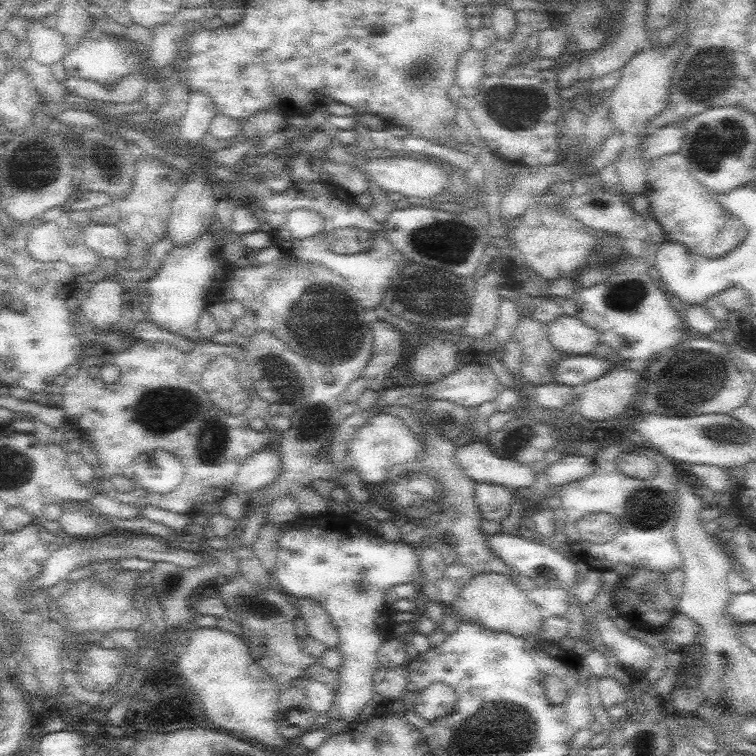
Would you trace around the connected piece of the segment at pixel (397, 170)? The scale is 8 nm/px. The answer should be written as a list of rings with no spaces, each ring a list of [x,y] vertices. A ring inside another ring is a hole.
[[[405,156],[365,160],[367,178],[385,192],[399,192],[413,198],[433,198],[447,188],[447,172],[425,160]]]

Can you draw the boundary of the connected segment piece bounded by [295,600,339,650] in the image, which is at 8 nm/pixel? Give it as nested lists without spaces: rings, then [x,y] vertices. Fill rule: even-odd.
[[[295,600],[299,616],[305,620],[307,636],[315,642],[321,642],[327,646],[327,650],[339,646],[339,632],[333,626],[327,610],[311,600]]]

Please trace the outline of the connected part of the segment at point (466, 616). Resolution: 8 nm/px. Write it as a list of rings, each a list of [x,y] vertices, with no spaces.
[[[479,574],[477,578],[471,578],[461,590],[459,598],[453,602],[453,610],[463,620],[479,622],[489,630],[513,634],[515,638],[539,640],[543,622],[545,622],[545,616],[541,614],[539,604],[535,604],[527,592],[519,590],[517,578],[505,576],[505,574]]]

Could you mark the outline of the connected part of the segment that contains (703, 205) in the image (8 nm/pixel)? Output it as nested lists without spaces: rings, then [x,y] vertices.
[[[679,152],[661,156],[647,170],[647,188],[643,196],[649,202],[651,214],[657,218],[665,232],[667,242],[683,244],[691,254],[703,258],[725,258],[725,254],[737,250],[747,238],[745,224],[739,222],[691,172],[687,158]]]

